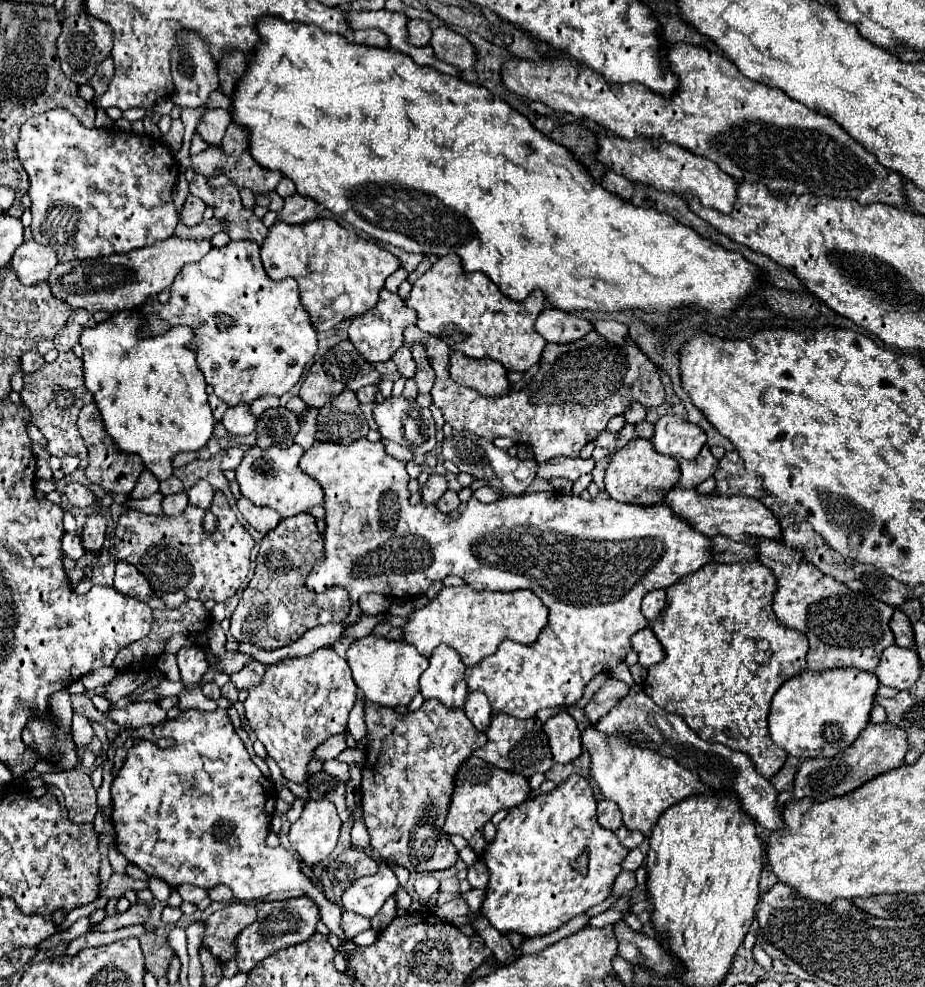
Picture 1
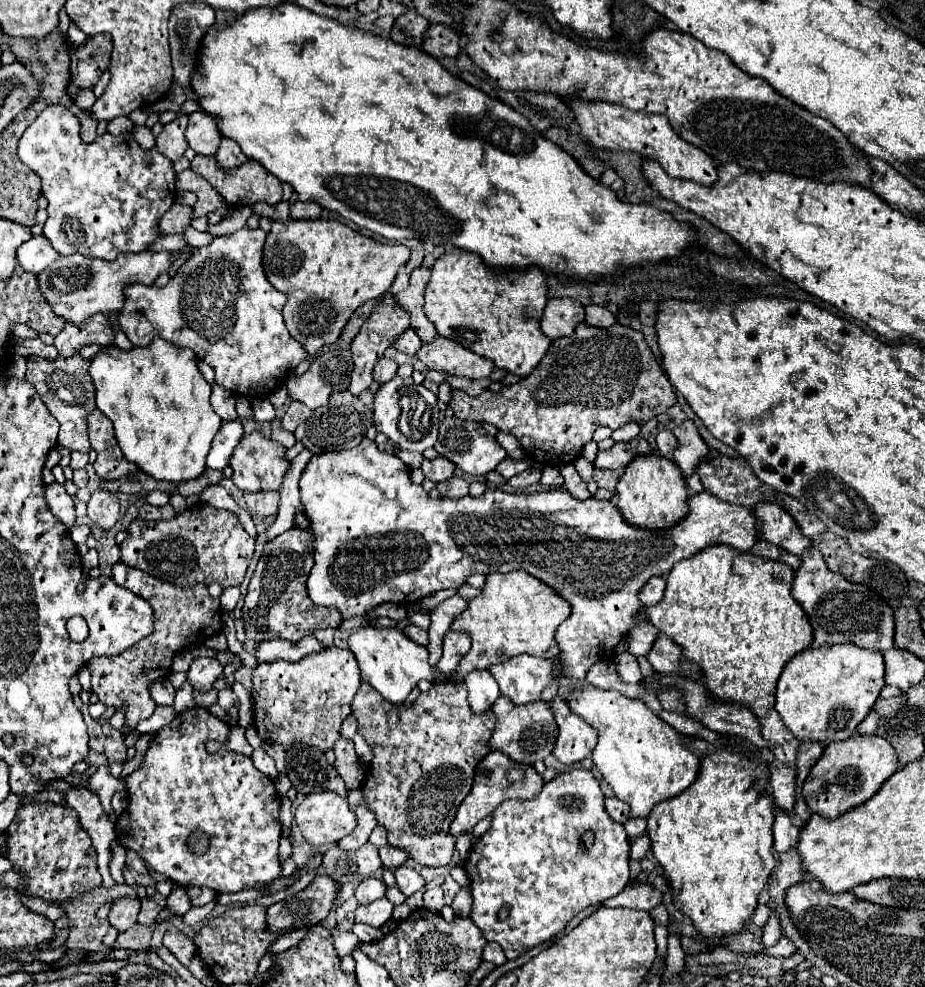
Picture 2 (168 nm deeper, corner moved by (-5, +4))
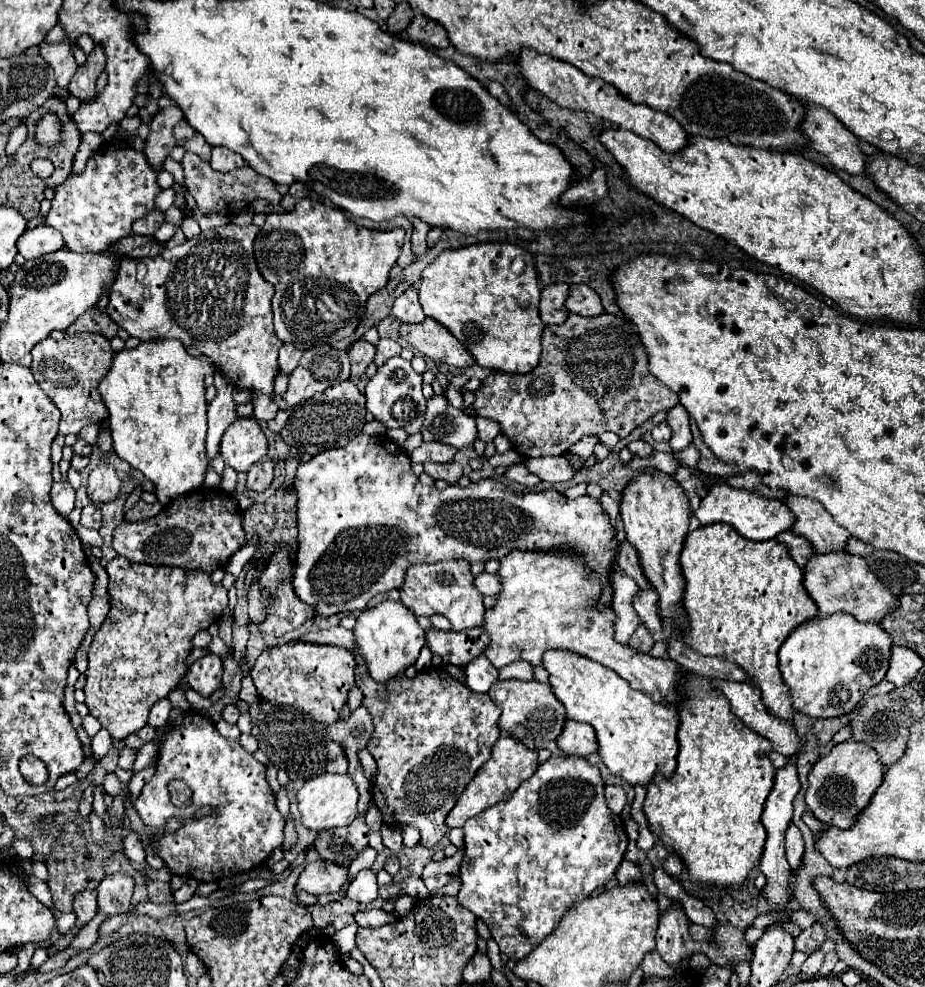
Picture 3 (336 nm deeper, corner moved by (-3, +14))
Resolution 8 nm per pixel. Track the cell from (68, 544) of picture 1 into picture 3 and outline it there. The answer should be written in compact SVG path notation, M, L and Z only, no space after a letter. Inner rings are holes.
M86 505L84 509L82 509L82 519L80 519L80 523L84 525L84 527L88 527L88 529L100 529L100 509L98 509L98 505Z

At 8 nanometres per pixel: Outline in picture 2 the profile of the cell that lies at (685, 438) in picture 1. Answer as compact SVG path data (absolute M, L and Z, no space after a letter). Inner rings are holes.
M660 431L656 437L656 445L662 457L670 457L672 451L676 449L676 437L672 435L672 431Z

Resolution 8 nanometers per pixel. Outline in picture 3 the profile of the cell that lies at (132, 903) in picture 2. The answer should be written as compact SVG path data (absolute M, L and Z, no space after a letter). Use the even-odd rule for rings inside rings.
M114 873L106 875L97 889L98 913L108 917L126 913L130 909L130 899L134 891L134 881L130 875Z

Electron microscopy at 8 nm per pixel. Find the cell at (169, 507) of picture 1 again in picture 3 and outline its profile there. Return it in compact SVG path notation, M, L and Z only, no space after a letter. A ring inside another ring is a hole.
M138 501L130 511L126 511L126 521L142 521L142 519L150 519L154 515L158 515L162 511L164 505L160 503L144 503L144 501Z

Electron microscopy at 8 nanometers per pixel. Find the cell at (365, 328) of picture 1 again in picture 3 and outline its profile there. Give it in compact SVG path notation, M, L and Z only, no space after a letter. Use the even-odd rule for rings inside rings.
M356 339L350 345L348 355L350 355L350 365L352 365L352 377L362 377L366 367L374 359L374 345L364 341L364 339Z

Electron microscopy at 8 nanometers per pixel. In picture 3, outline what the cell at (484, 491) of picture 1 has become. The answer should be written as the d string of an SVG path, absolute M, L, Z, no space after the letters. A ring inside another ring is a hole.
M538 457L538 459L526 459L524 461L526 469L538 475L542 481L548 483L560 483L560 481L570 481L574 477L574 469L564 457Z

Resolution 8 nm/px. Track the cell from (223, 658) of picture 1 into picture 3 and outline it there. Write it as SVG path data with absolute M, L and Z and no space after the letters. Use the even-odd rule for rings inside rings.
M332 627L332 629L326 629L326 631L310 631L310 633L304 633L302 637L298 637L298 641L304 641L304 643L324 643L324 645L338 645L338 647L348 647L354 651L354 637L352 637L352 631L344 629L344 627Z

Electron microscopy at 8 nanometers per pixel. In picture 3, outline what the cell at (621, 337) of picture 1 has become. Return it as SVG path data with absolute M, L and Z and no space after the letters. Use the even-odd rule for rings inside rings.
M572 285L570 287L570 297L568 297L568 309L572 313L578 313L582 317L594 317L602 315L604 307L594 289L588 285Z

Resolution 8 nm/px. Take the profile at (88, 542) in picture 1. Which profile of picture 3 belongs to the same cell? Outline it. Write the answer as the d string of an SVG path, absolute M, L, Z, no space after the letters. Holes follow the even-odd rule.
M102 463L90 471L86 491L88 491L88 497L94 505L114 501L120 491L120 479L116 477L116 473L110 465Z

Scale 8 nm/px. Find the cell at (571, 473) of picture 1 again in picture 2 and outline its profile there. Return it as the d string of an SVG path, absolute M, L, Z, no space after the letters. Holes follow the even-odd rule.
M636 437L628 443L614 443L608 451L598 451L598 457L596 457L596 463L594 467L596 469L614 469L614 471L624 471L626 465L640 457L640 455L652 455L652 449L650 445Z

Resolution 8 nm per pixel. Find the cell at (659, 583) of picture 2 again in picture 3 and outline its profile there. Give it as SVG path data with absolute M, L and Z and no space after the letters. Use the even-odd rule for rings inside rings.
M622 541L622 547L620 547L620 557L618 557L618 567L628 575L632 577L640 589L652 589L650 581L646 579L644 575L644 569L640 565L640 555L638 551L628 543L628 541Z

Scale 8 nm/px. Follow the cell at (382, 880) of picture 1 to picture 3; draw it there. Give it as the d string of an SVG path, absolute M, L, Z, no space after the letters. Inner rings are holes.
M366 869L366 871L360 871L360 873L356 875L356 879L348 885L346 895L348 895L348 899L352 899L352 901L358 901L358 903L362 903L362 905L368 905L368 903L372 903L372 901L378 897L376 891L378 891L376 873L370 871L370 869Z

